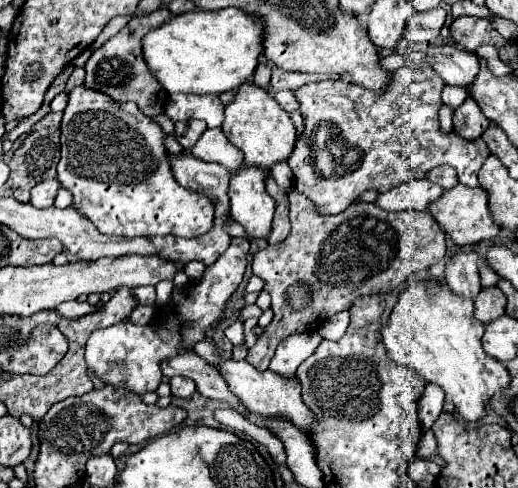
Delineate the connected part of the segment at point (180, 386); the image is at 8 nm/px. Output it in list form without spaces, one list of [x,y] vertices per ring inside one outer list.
[[[172,376],[170,386],[172,386],[172,396],[176,398],[190,398],[196,392],[194,380],[184,378],[184,376]]]

